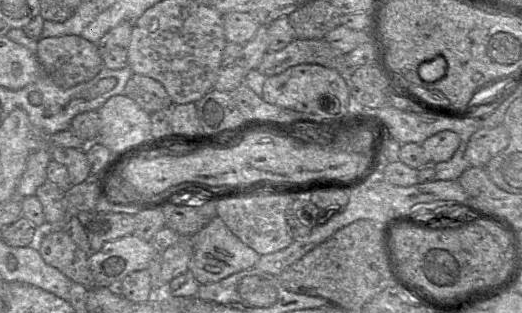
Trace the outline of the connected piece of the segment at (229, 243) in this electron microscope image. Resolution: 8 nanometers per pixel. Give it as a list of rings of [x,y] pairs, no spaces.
[[[218,216],[191,238],[193,239],[193,254],[189,271],[200,285],[215,283],[235,273],[253,268],[261,257],[236,237]]]

